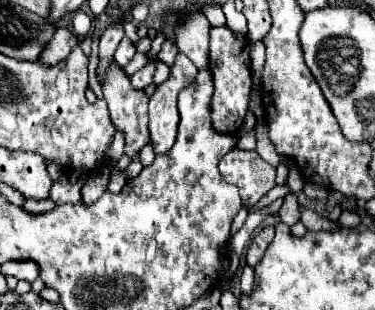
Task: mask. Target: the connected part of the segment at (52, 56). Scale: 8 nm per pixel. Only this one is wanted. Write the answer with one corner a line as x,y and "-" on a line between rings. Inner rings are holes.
59,28
55,38
47,44
49,48
41,54
43,58
39,58
39,62
53,66
53,64
65,60
77,44
79,44
79,38
69,28

